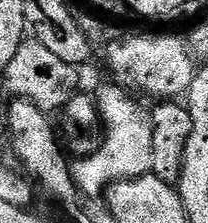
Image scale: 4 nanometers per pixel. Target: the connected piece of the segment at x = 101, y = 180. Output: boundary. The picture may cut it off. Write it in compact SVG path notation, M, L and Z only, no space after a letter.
M118 85L110 86L101 88L99 95L97 94L101 127L104 132L107 130L107 136L103 143L101 139L94 153L80 158L80 163L73 167L75 186L87 197L102 196L112 183L120 183L123 179L136 179L151 170L153 125L150 114L146 110L142 111L124 88Z

